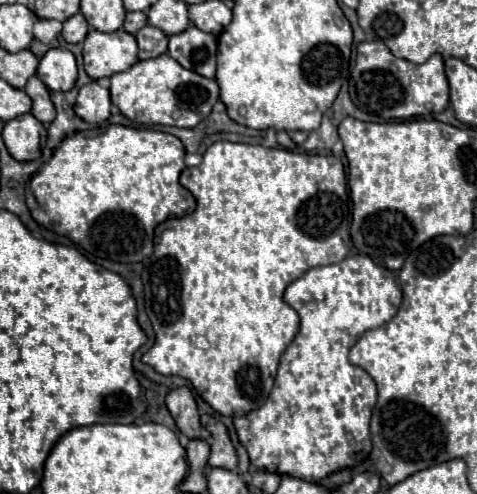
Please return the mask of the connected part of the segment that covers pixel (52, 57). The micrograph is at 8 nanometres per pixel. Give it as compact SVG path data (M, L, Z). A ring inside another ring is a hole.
M53 48L41 60L37 68L37 76L49 90L67 92L75 86L77 80L77 64L75 56L69 50Z

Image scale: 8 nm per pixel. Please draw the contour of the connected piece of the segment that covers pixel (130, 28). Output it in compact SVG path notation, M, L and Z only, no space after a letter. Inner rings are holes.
M127 12L123 28L125 28L129 34L135 34L135 32L141 30L145 24L147 24L147 14L145 14L145 12Z

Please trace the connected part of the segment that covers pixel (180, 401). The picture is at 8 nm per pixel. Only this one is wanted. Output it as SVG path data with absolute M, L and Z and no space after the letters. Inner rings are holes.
M187 386L175 388L167 394L165 404L177 424L177 428L187 436L187 438L201 438L201 440L211 440L211 434L201 426L199 414L197 414L197 404Z

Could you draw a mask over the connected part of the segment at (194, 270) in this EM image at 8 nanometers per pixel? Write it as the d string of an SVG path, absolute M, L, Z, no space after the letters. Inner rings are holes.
M215 142L207 148L203 154L203 162L195 168L185 168L179 178L181 186L185 186L195 198L197 198L197 210L189 216L167 220L157 226L157 238L155 238L155 250L149 258L149 266L145 268L143 290L145 290L145 312L151 320L151 326L155 330L155 344L149 352L143 354L143 362L149 364L155 372L165 376L181 376L187 378L197 394L221 416L245 416L253 408L261 408L265 404L275 372L279 366L281 354L287 350L295 334L299 332L299 316L297 312L283 302L285 288L297 280L305 270L325 264L337 264L341 262L351 248L349 240L349 196L347 196L347 182L345 182L345 168L341 160L333 154L321 156L321 154L297 154L289 152L285 148L263 148L263 146L251 146L251 144L233 144L233 142Z

